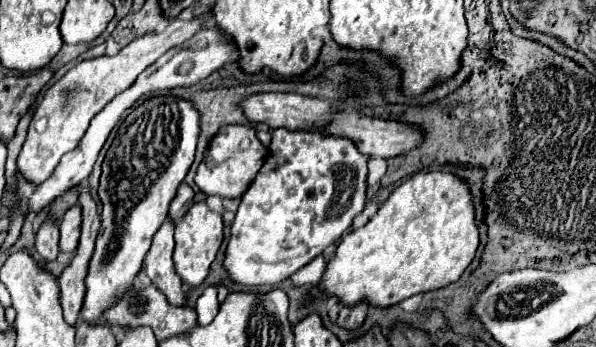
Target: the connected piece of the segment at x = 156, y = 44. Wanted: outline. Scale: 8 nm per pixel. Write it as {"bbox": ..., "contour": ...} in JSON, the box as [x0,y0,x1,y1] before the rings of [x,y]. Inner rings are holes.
{"bbox":[18,19,200,185],"contour":[[[176,19],[168,23],[168,27],[162,33],[138,37],[130,45],[122,47],[122,51],[118,51],[116,55],[100,55],[94,59],[84,59],[76,63],[72,69],[68,69],[62,79],[54,81],[46,89],[42,101],[38,103],[32,115],[24,147],[18,155],[18,173],[34,185],[40,185],[44,179],[48,179],[48,175],[54,171],[62,155],[78,147],[80,139],[84,137],[84,131],[88,129],[96,113],[100,113],[116,95],[126,91],[136,81],[136,77],[148,65],[152,65],[160,55],[164,55],[170,47],[184,43],[198,31],[200,31],[198,19],[192,21]]]}

